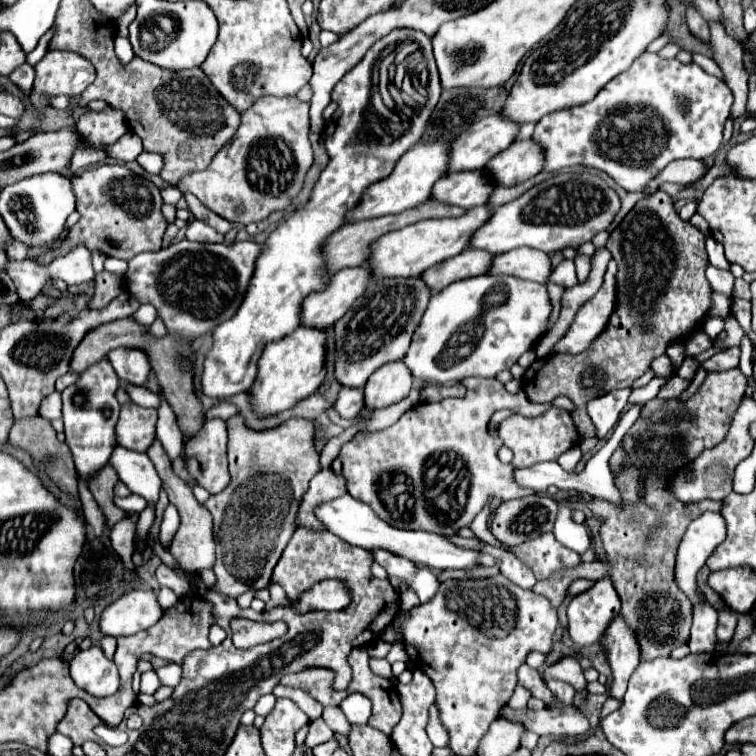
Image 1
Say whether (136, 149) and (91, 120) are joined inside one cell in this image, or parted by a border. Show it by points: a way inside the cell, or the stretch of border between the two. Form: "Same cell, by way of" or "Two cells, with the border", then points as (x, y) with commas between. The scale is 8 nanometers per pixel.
Two cells, with the border (99, 147), (102, 145), (109, 145), (115, 143), (118, 139), (121, 139), (122, 135), (125, 135), (129, 130)

